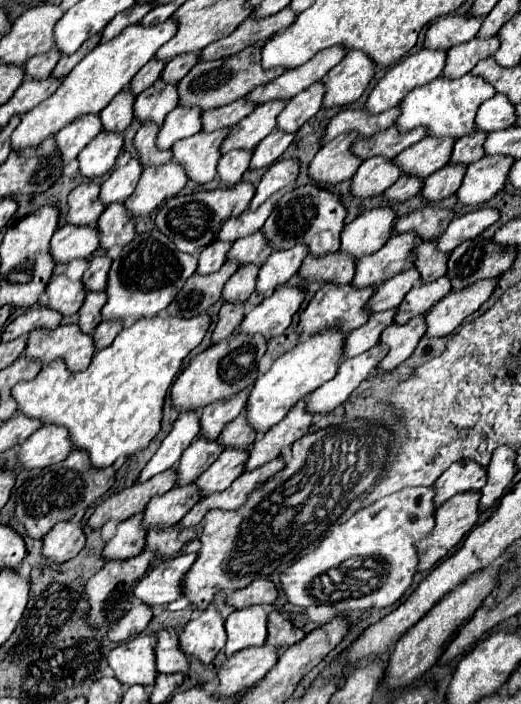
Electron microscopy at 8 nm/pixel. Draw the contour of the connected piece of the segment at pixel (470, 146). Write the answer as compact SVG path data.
M475 128L471 134L459 138L455 142L453 154L451 154L451 162L459 162L459 164L473 164L477 162L481 156L485 156L483 152L483 142L485 142L485 132L479 132L479 128Z

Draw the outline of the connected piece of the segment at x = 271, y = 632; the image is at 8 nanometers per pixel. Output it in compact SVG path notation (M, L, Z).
M271 612L269 614L269 624L267 624L267 644L275 644L275 648L289 648L295 642L299 642L305 634L301 628L295 628L281 612Z

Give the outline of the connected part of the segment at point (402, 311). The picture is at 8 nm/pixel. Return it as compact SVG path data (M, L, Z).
M443 276L435 282L415 284L415 288L411 288L411 292L401 302L399 312L395 316L395 324L407 324L413 316L429 312L431 306L435 306L449 292L451 292L451 282L447 276Z

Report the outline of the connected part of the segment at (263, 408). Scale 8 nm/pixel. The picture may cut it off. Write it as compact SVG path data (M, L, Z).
M327 328L327 332L319 332L319 336L303 338L297 346L281 354L271 364L271 368L261 378L257 378L249 394L249 402L245 408L245 416L249 418L249 424L259 434L265 434L271 426L281 422L301 398L309 396L323 382L331 380L337 374L337 368L343 358L343 340L347 340L347 334L339 332L339 328Z

